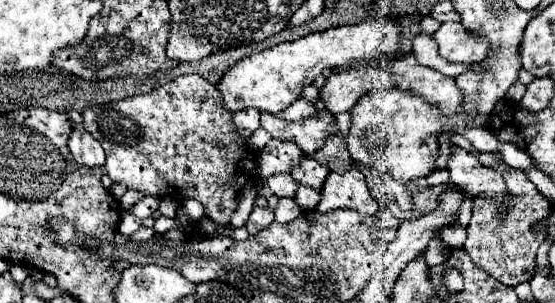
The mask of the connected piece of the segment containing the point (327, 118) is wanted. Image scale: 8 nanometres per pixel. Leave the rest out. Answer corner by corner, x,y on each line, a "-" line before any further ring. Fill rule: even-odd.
319,109
315,117
289,123
271,113
261,113
261,127
267,129
275,139
291,141
307,155
315,155
325,145
325,139
339,133
335,115
327,109

